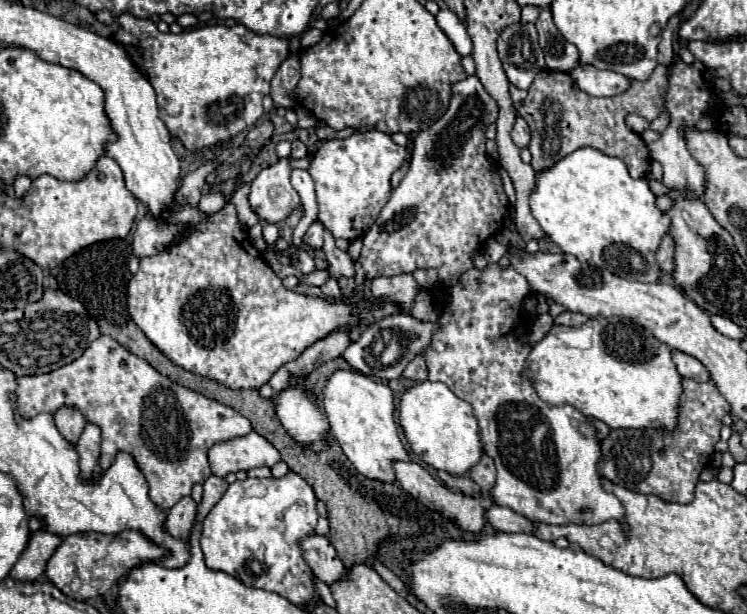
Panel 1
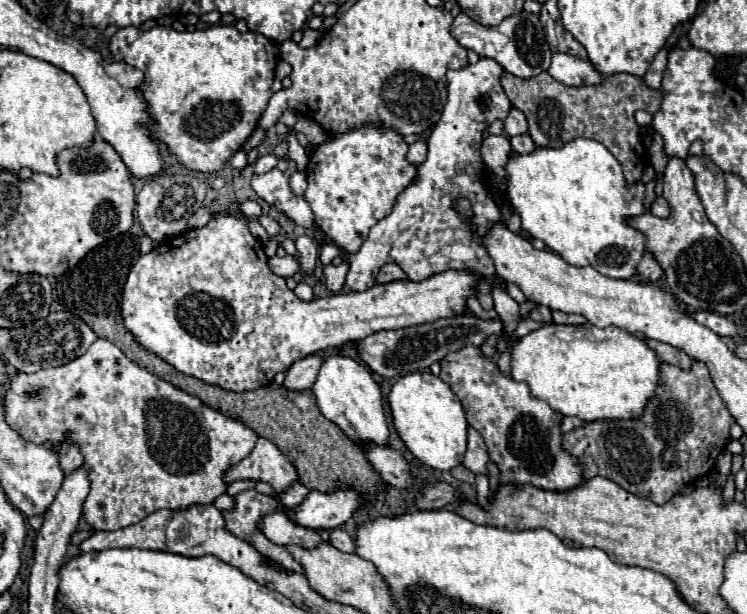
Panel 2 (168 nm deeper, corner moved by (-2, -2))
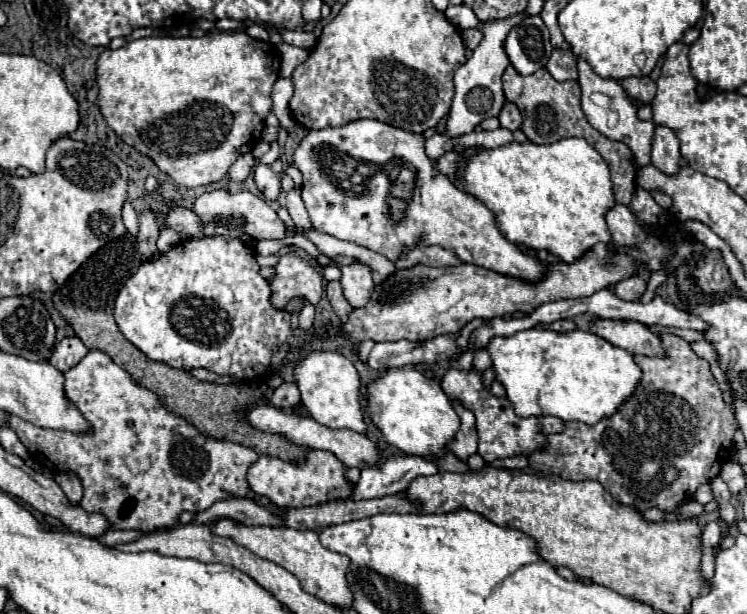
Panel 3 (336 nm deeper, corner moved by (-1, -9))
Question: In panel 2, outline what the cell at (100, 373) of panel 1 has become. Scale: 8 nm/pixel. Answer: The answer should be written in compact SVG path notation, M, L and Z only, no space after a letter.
M98 338L88 350L86 354L82 354L80 358L64 364L64 366L58 366L58 368L48 368L48 370L40 370L36 374L12 374L10 376L10 386L6 390L6 420L8 424L20 432L20 436L24 436L26 440L32 440L32 442L38 442L40 440L52 440L54 446L60 444L60 440L64 436L72 436L72 440L78 444L82 456L84 456L84 466L88 468L88 478L90 478L90 494L84 502L84 518L86 522L94 528L94 530L116 530L116 528L126 528L128 524L136 524L140 520L144 520L144 516L150 516L152 512L156 510L162 510L162 508L168 508L168 510L182 510L182 508L188 508L192 504L212 504L212 500L220 494L224 494L226 490L226 482L222 480L222 474L224 474L224 468L240 462L244 456L248 456L248 452L254 448L256 440L258 440L258 434L248 428L244 422L240 422L238 418L230 418L226 414L222 414L220 410L214 410L210 406L206 406L200 398L160 380L158 376L150 374L148 370L140 368L138 364L134 364L132 360L126 358L126 354L112 342L104 340L104 338Z

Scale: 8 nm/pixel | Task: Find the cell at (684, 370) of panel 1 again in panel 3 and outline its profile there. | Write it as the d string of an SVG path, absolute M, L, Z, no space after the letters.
M595 319L591 321L591 331L611 345L629 351L631 355L663 355L659 337L641 323Z

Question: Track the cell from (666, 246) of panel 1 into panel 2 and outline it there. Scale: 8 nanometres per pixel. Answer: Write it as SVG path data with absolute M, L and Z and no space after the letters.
M646 252L646 254L644 254L644 260L640 262L640 276L642 276L642 280L646 280L646 282L656 282L662 274L664 274L664 270L662 270L662 266L658 264L658 260L654 258L654 254L652 254L652 252Z

